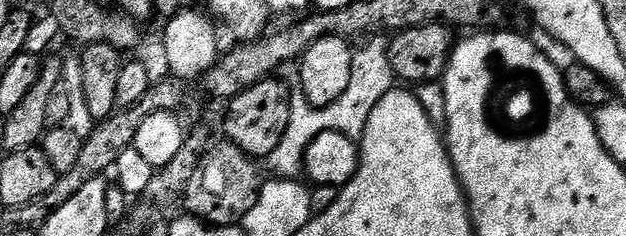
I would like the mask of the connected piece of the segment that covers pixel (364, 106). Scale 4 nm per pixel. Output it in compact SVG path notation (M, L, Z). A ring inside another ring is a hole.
M373 37L367 41L368 48L358 48L352 62L352 79L348 88L334 103L324 108L314 108L308 103L302 91L295 91L290 100L290 116L288 130L284 138L270 156L266 164L284 178L294 178L305 171L305 158L308 146L316 137L326 132L342 133L350 139L359 139L364 127L368 124L372 110L380 102L384 94L393 91L396 77L391 68L389 56L389 39L387 37Z

